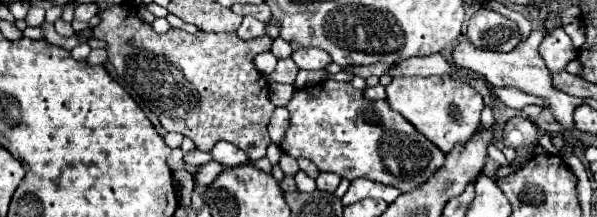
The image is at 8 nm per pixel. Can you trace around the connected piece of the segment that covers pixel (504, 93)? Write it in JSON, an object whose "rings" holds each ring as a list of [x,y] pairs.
{"rings":[[[486,82],[486,86],[508,108],[518,108],[520,110],[520,108],[524,108],[528,104],[534,104],[534,106],[540,106],[540,108],[548,108],[548,104],[544,104],[544,100],[540,100],[536,96],[528,96],[526,92],[520,92],[518,88],[496,88],[496,86],[492,86],[488,82]]]}

